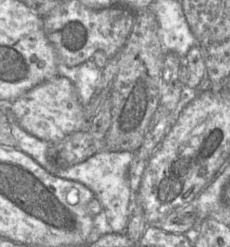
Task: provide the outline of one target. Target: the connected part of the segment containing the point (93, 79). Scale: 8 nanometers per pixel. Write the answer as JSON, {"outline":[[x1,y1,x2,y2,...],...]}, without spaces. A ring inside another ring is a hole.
{"outline":[[90,59,76,67,58,65,58,76,70,79,76,87,81,104,85,107,100,83,102,70]]}

